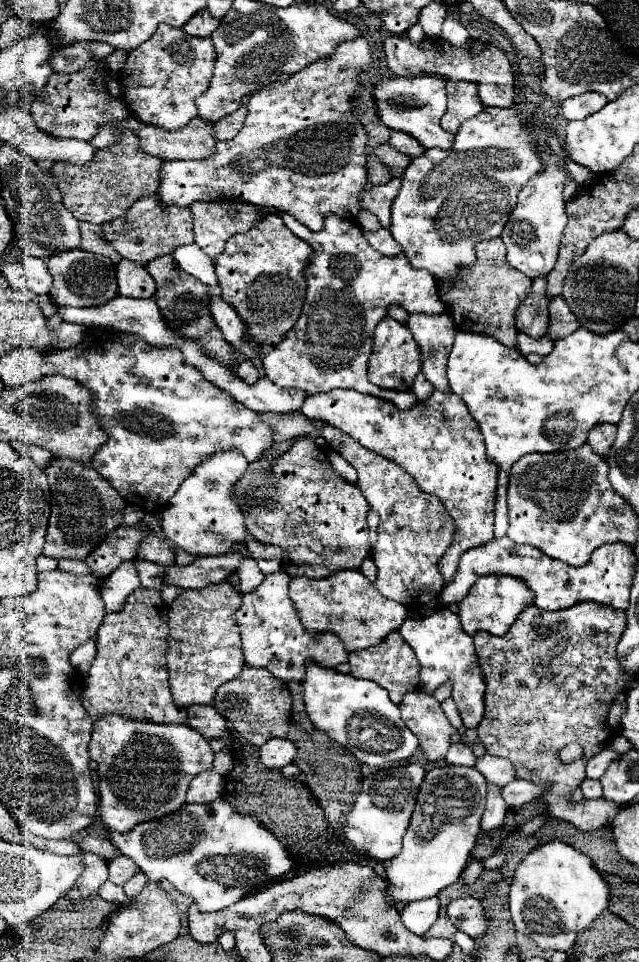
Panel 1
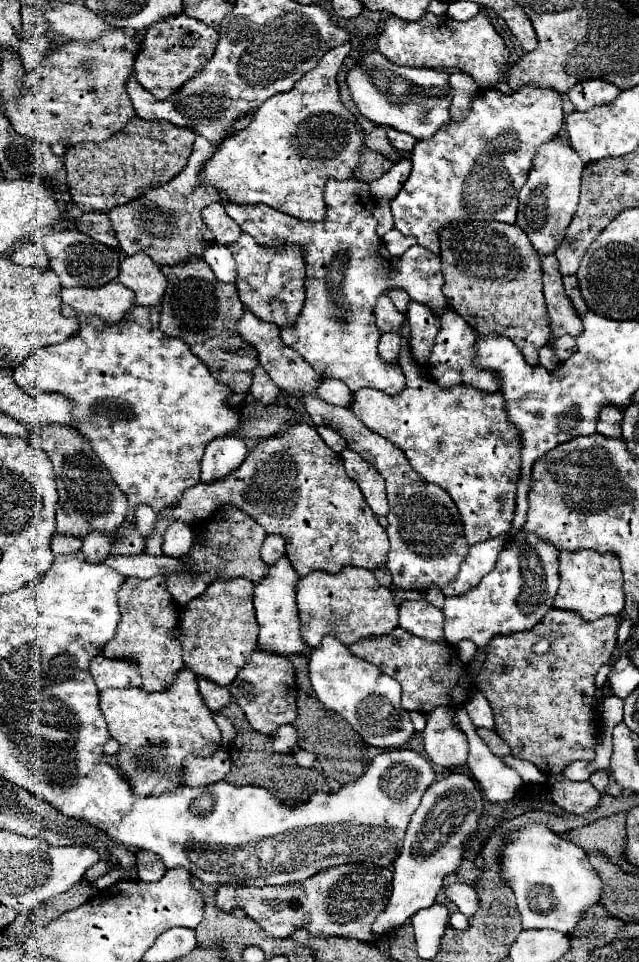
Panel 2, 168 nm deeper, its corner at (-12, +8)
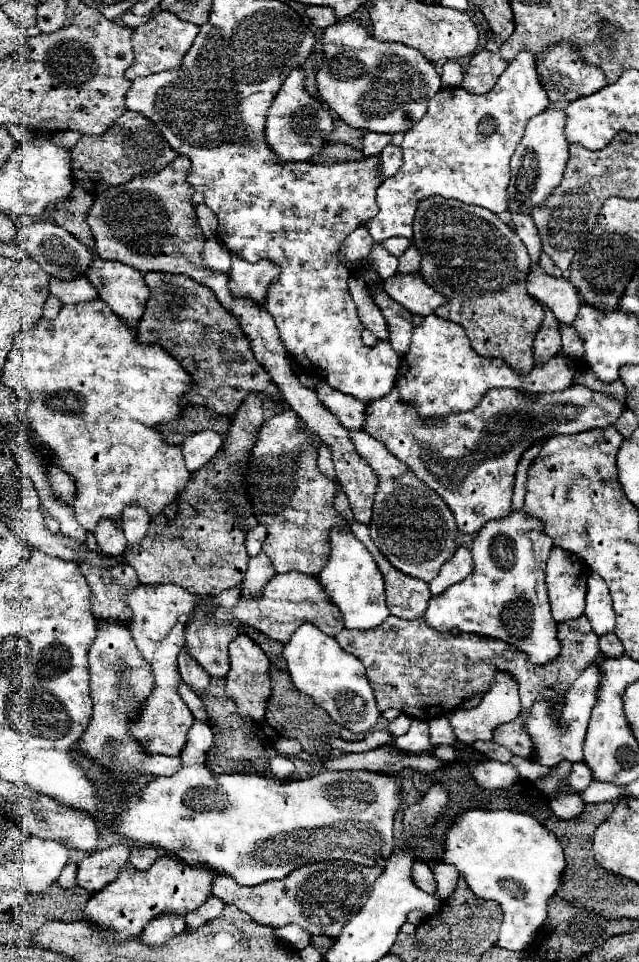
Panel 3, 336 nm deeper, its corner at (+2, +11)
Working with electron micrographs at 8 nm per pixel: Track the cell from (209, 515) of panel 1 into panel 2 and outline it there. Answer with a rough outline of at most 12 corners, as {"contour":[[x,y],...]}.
{"contour":[[228,435],[206,445],[200,479],[228,475],[244,461],[248,447]]}

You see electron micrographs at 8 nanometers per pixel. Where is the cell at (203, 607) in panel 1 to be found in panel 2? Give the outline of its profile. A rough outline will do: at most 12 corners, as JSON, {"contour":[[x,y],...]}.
{"contour":[[248,579],[184,607],[184,665],[230,685],[258,647]]}

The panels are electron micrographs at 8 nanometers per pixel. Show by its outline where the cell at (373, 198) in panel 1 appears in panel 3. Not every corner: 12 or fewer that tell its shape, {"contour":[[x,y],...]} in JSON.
{"contour":[[388,144],[380,152],[380,178],[394,176],[402,166],[400,146]]}

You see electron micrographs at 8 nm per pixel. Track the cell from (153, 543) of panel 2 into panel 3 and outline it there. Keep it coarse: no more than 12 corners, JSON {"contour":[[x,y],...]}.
{"contour":[[140,506],[124,510],[122,530],[128,544],[140,542],[150,518]]}

